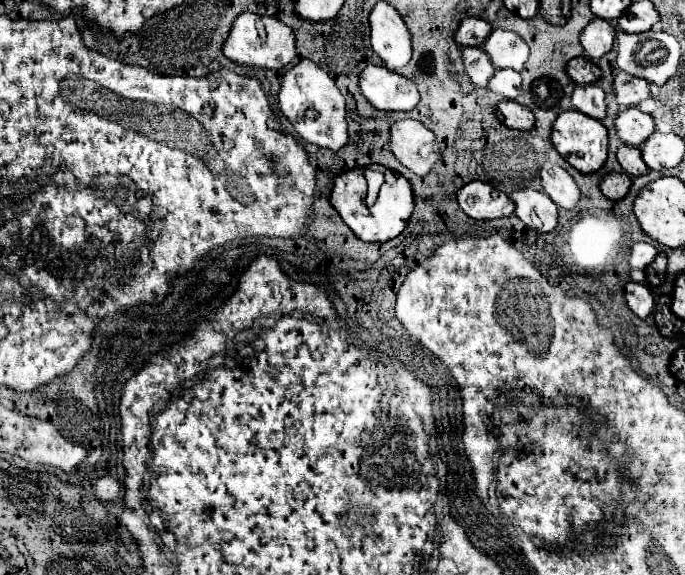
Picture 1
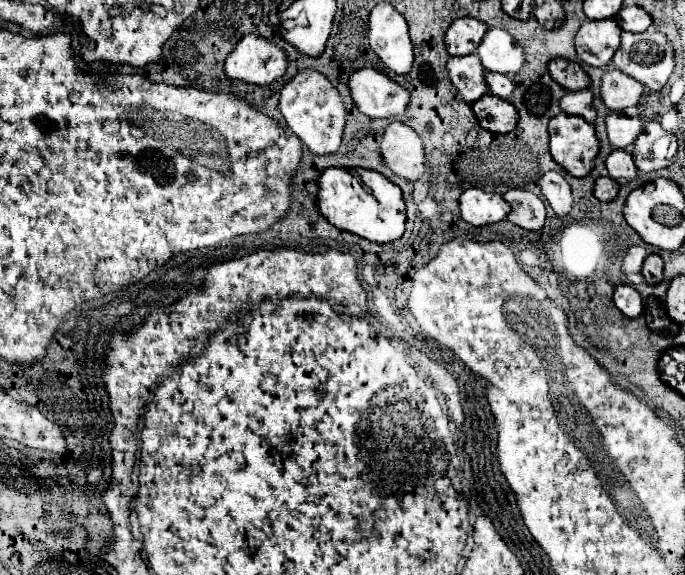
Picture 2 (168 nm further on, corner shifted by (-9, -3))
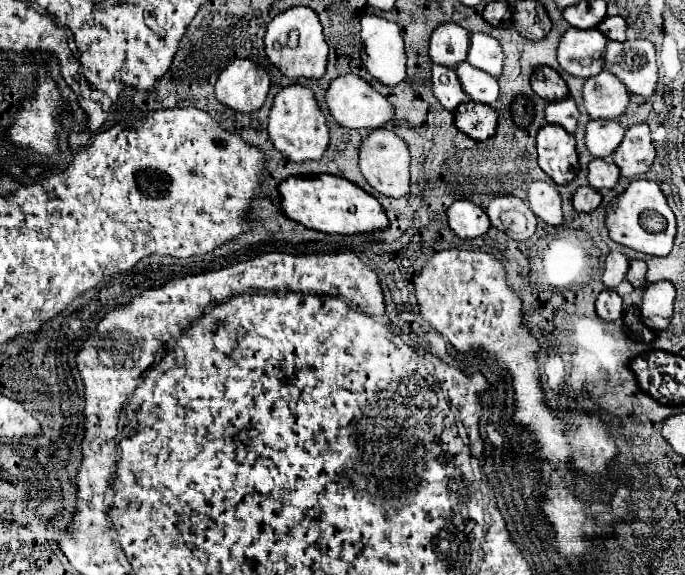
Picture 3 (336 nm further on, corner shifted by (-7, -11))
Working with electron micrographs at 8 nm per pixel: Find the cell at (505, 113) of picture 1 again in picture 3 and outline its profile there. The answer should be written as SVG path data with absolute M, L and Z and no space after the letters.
M464 102L454 110L454 124L474 140L488 140L496 132L498 114L494 108L478 102Z

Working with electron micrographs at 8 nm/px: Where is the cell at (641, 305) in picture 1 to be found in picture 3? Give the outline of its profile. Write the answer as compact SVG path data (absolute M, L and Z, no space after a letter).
M602 290L596 296L594 304L596 304L596 314L606 322L622 318L622 298L614 290Z

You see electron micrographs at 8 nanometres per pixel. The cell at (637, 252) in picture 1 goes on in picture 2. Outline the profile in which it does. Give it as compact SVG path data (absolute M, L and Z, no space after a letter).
M632 246L628 248L626 256L624 256L624 264L622 264L622 270L626 274L630 272L640 272L640 268L644 266L644 260L648 258L648 250L642 248L642 246Z

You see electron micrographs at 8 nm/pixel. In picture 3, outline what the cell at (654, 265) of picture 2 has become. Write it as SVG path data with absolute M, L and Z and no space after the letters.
M630 260L630 268L626 272L626 280L634 288L644 288L646 286L646 264L642 260Z

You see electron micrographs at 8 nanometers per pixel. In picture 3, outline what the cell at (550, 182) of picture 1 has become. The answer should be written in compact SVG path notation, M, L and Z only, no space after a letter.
M532 182L528 186L528 204L534 214L550 226L562 224L562 198L548 182Z

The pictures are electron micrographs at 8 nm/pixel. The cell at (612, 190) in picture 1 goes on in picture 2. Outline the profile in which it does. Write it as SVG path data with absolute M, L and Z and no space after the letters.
M606 176L606 178L598 178L598 180L596 180L594 196L596 196L598 200L602 200L602 202L610 202L610 200L614 200L614 198L618 196L618 192L620 192L620 184L618 184L616 180L612 180L610 176Z

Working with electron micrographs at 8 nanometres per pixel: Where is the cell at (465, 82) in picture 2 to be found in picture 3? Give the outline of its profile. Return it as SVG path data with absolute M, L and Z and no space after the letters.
M432 64L432 92L446 110L454 110L458 108L458 104L470 100L466 98L466 92L462 92L454 68L446 68L446 66Z

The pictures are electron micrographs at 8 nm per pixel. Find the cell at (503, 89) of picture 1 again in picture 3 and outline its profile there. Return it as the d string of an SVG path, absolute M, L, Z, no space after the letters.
M462 62L456 66L458 80L462 84L462 90L474 100L482 104L492 104L498 100L498 82L488 72L482 72L468 62Z

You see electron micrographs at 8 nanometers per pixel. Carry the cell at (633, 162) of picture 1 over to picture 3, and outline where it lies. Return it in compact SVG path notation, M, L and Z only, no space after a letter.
M596 158L588 164L588 184L596 190L602 188L614 188L620 178L618 168L612 162L606 162L602 158Z

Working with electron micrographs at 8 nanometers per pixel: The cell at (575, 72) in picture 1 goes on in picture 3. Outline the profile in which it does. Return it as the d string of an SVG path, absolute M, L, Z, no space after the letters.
M538 66L536 74L530 76L530 86L546 102L564 100L568 96L566 82L560 78L560 74L556 70L552 70L548 66Z

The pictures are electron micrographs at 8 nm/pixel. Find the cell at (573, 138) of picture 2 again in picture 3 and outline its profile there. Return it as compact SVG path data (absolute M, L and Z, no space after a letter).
M546 124L536 134L540 168L556 182L568 184L578 172L578 152L574 138L556 124Z

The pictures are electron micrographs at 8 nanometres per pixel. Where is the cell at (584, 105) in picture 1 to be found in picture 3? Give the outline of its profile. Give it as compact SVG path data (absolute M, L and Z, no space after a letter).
M564 98L558 102L550 102L546 106L546 122L548 124L558 124L566 132L574 134L576 122L578 122L578 108L572 98Z

